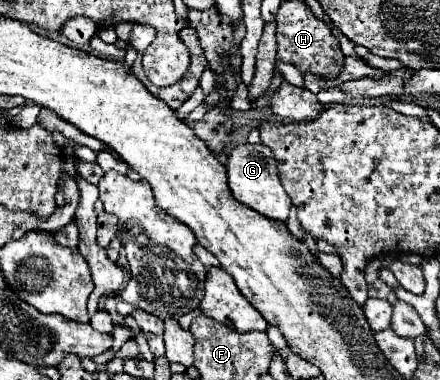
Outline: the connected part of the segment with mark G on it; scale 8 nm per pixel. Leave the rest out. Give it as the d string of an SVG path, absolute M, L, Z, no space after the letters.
M250 143L238 145L230 153L226 167L228 167L230 191L232 191L232 195L240 203L248 205L250 209L256 209L258 213L266 215L268 219L276 219L276 221L286 221L288 219L292 201L290 201L288 193L284 191L284 187L280 183L278 163L276 163L270 147L266 147L264 143L258 143L258 145L250 145Z

